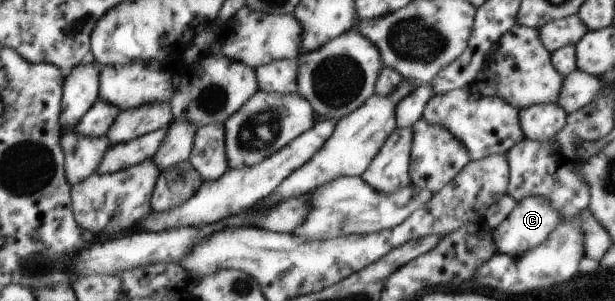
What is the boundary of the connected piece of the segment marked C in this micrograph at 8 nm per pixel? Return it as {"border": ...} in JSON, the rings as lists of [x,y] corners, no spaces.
{"border":[[[537,195],[526,197],[515,204],[510,214],[493,229],[494,246],[498,253],[522,256],[524,252],[541,245],[557,228],[558,222],[560,222],[560,214],[554,210],[548,199]]]}

